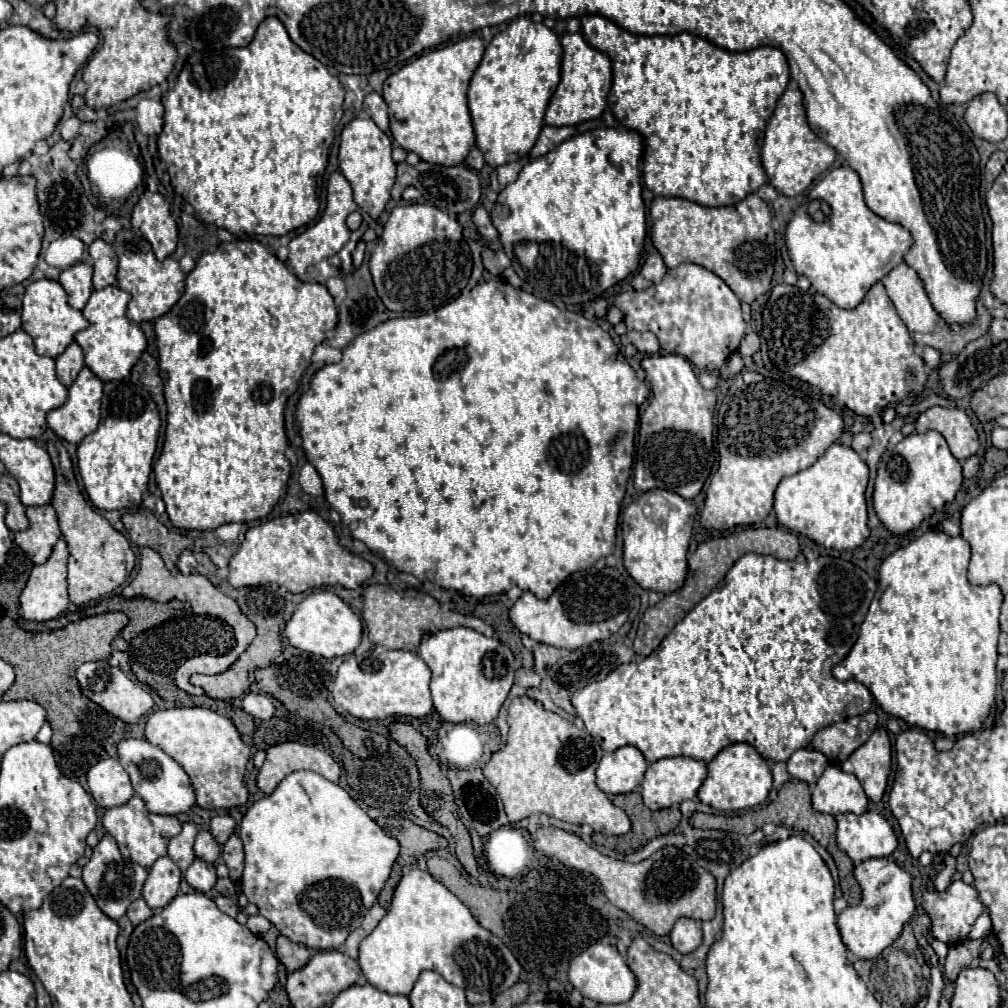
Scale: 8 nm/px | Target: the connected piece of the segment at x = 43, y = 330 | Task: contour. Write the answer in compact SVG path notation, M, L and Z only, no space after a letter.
M40 279L26 287L26 293L22 297L22 329L34 339L38 355L58 357L74 341L74 335L88 325L90 323L84 319L82 311L68 305L66 291L58 281Z

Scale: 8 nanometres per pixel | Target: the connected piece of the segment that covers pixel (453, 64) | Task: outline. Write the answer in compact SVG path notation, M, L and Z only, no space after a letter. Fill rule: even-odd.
M474 35L416 57L384 81L382 97L390 113L390 131L402 149L416 153L428 163L464 163L468 151L474 147L474 129L466 91L482 55L484 43Z

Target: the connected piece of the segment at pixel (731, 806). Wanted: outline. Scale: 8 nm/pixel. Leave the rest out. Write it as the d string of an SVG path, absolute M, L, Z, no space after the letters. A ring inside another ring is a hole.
M734 743L722 749L710 763L708 775L698 789L698 799L718 811L740 811L760 805L772 789L772 773L768 763L748 743Z

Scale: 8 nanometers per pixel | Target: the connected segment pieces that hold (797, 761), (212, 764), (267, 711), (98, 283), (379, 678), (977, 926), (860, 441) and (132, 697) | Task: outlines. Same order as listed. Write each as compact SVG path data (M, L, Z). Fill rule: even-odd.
M798 749L788 759L788 773L794 779L800 779L800 781L806 781L808 785L814 785L820 779L820 775L824 773L826 765L828 765L828 759L820 751Z
M204 707L160 709L148 715L144 733L150 743L158 745L188 773L196 791L196 803L202 809L220 811L248 801L244 773L250 761L250 749L242 743L230 719Z
M246 693L242 697L242 709L250 713L254 719L272 719L274 715L274 705L272 699L264 693Z
M96 239L90 245L90 257L94 267L94 289L104 289L116 283L116 269L118 269L118 255L114 253L112 245L102 239Z
M376 645L362 661L352 655L340 665L330 693L334 705L348 711L356 719L384 719L390 715L424 717L432 711L428 687L430 675L428 665L416 653L388 651Z
M982 913L982 915L978 917L978 921L974 923L974 927L972 927L968 939L980 939L980 937L984 937L986 933L990 933L990 929L992 929L990 917L988 917L988 913Z
M858 433L858 435L854 435L854 439L852 439L852 449L854 451L864 451L864 449L868 449L870 447L870 443L872 443L872 437L870 437L870 433Z
M94 661L94 663L82 663L76 669L76 679L80 683L80 691L94 701L96 705L100 705L102 709L106 709L108 713L112 713L114 717L122 719L124 723L138 723L138 719L142 715L146 715L148 711L152 711L154 707L154 699L148 691L144 691L138 683L130 681L118 667L108 665L106 661Z

